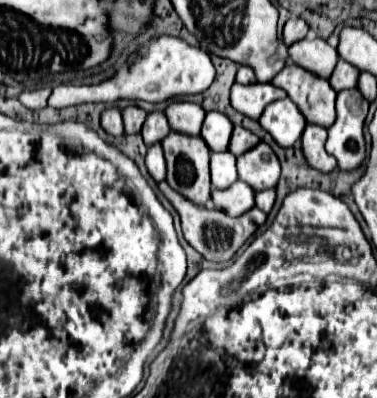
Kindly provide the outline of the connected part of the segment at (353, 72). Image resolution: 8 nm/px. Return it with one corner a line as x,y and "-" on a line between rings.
339,60
333,76
329,78
329,84
335,92
343,92
343,90
351,90
357,86
357,80
359,80
359,70
343,60

